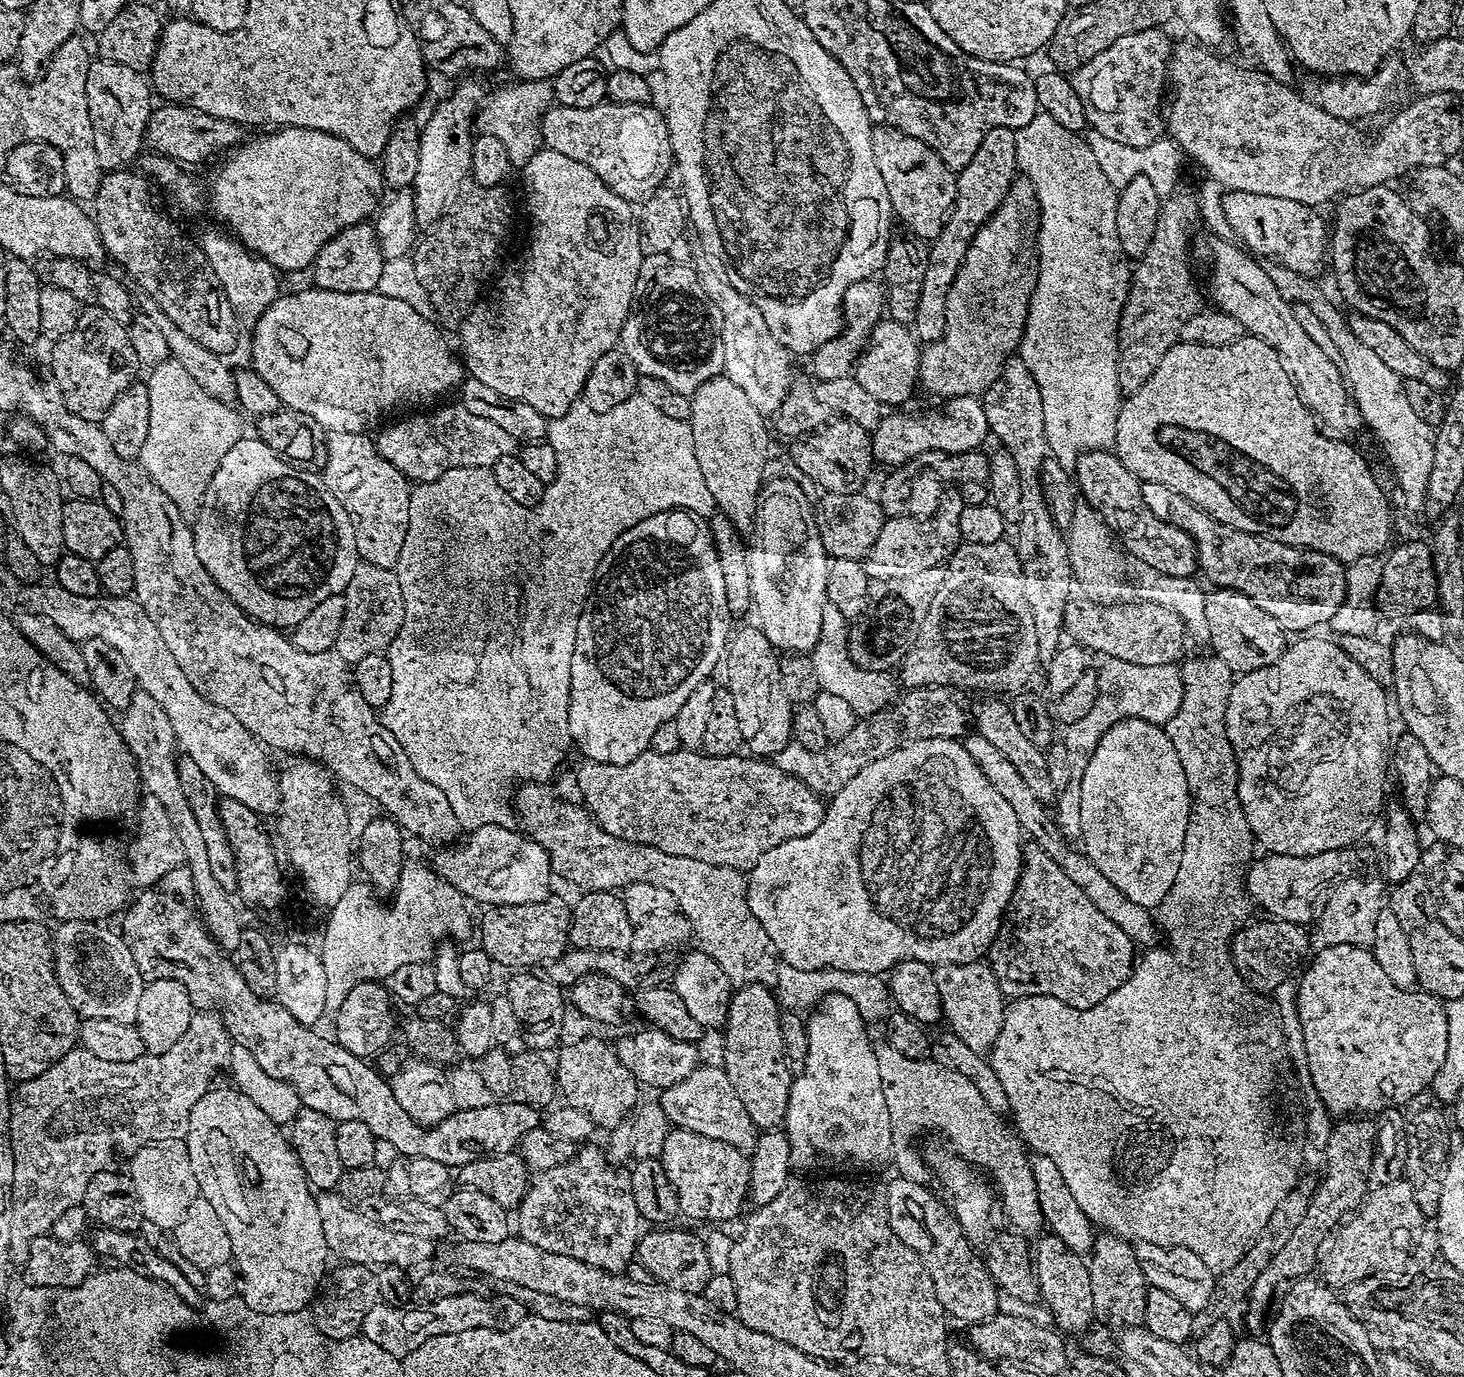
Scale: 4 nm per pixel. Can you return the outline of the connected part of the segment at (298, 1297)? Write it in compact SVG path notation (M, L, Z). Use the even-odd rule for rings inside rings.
M224 1092L221 1096L209 1094L194 1102L186 1137L190 1166L200 1187L200 1196L218 1210L222 1226L226 1226L226 1234L230 1234L232 1260L242 1281L245 1309L274 1315L302 1311L313 1303L316 1287L324 1276L324 1259L330 1256L314 1192L285 1133L283 1136L280 1133L283 1131L270 1120L244 1120L245 1101L240 1101L235 1096L237 1093L232 1092Z

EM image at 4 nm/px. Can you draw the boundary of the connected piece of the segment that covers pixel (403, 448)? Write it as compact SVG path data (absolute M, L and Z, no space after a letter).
M452 402L445 408L435 408L421 411L424 412L421 416L408 416L389 428L381 427L380 437L375 437L378 454L409 482L429 484L451 468L492 468L498 458L506 458L517 451L516 440L510 438L506 430L501 430L487 418L470 414L470 410L458 402Z

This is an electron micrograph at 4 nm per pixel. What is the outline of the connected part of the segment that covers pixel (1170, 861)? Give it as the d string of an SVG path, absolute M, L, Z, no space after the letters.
M1126 719L1113 724L1098 742L1082 775L1081 798L1083 853L1130 901L1149 910L1163 905L1178 878L1186 826L1192 813L1186 770L1182 770L1178 750L1174 750L1167 731L1145 720Z

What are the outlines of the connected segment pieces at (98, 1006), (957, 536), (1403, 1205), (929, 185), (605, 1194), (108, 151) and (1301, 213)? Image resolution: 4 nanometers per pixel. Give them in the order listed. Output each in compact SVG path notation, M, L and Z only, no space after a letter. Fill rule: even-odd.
M66 920L50 932L50 953L56 981L77 1017L135 1025L138 998L144 988L142 973L136 969L128 946L105 925L90 920Z
M945 491L938 510L924 520L914 516L894 516L885 519L882 530L867 556L862 561L869 581L897 580L911 576L922 576L939 569L945 562L953 559L953 552L962 544L960 522L965 519L966 505L959 491Z
M1407 1183L1393 1184L1390 1190L1377 1192L1380 1192L1377 1196L1372 1194L1365 1199L1354 1219L1348 1222L1353 1224L1345 1223L1335 1239L1319 1253L1318 1272L1324 1275L1320 1275L1324 1284L1364 1284L1376 1279L1377 1285L1384 1286L1390 1282L1387 1280L1399 1281L1399 1276L1407 1270L1412 1260L1412 1240L1423 1238L1426 1218L1418 1210L1418 1202L1414 1202ZM1371 1252L1380 1252L1380 1256L1372 1257Z
M873 127L872 149L878 174L882 174L884 192L890 198L893 217L899 223L901 220L917 241L937 240L956 203L957 173L948 168L926 142L918 142L918 138L910 138L910 134L902 134L897 128Z
M592 1146L581 1147L570 1161L554 1169L531 1173L528 1189L518 1209L518 1236L519 1239L530 1242L530 1246L538 1246L538 1250L569 1256L606 1272L620 1274L637 1255L637 1244L642 1235L642 1221L638 1214L638 1205L634 1203L632 1178L627 1171L623 1172L623 1167L615 1166L609 1160L603 1147L588 1147Z
M93 59L86 70L86 102L101 169L123 169L145 147L144 131L154 107L154 92L139 71L118 62Z
M1229 191L1223 201L1225 214L1228 216L1232 233L1238 237L1239 243L1249 253L1257 257L1273 256L1273 261L1279 262L1285 268L1296 271L1300 275L1319 277L1320 267L1325 267L1326 253L1330 248L1330 230L1319 215L1317 209L1308 208L1301 202L1290 202L1290 198L1274 198L1269 195L1250 194L1249 192Z

